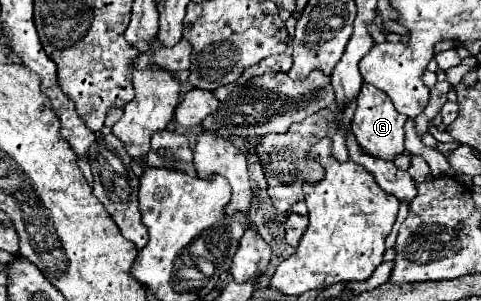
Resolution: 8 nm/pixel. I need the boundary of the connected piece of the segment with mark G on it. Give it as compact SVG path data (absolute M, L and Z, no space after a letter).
M363 84L359 98L357 98L357 110L355 110L355 118L351 124L353 136L359 144L359 148L363 150L363 154L375 156L375 158L383 158L383 160L395 160L399 154L403 154L405 146L405 138L403 138L403 124L405 124L405 116L399 114L393 106L393 102L389 102L389 96L383 94L381 90L377 90L371 84Z

